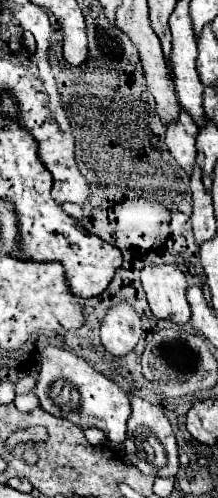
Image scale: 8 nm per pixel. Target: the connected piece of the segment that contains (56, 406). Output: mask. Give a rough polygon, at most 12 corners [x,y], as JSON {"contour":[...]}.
{"contour":[[47,346],[41,408],[109,446],[125,440],[129,396],[83,358]]}

